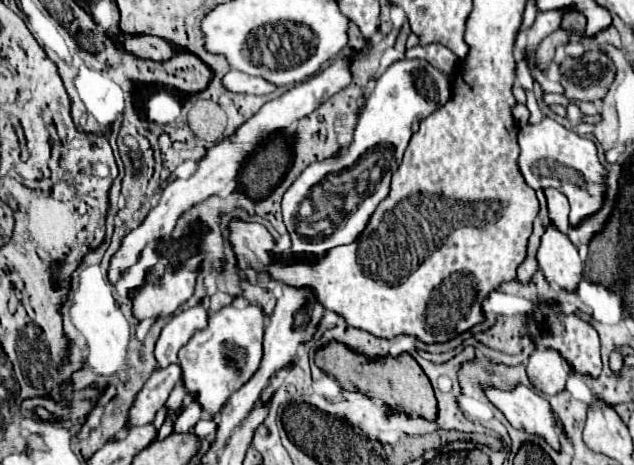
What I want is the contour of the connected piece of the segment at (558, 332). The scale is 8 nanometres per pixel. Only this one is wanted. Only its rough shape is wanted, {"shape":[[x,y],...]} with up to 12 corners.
{"shape":[[551,304],[527,322],[537,348],[561,352],[581,374],[599,376],[599,336]]}

